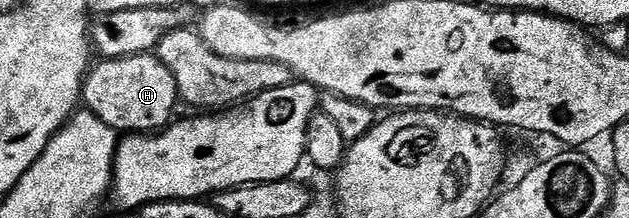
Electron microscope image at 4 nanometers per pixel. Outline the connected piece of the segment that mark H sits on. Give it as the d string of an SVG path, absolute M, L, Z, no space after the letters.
M156 53L97 62L84 78L83 106L117 133L155 133L169 126L179 99L174 77Z

